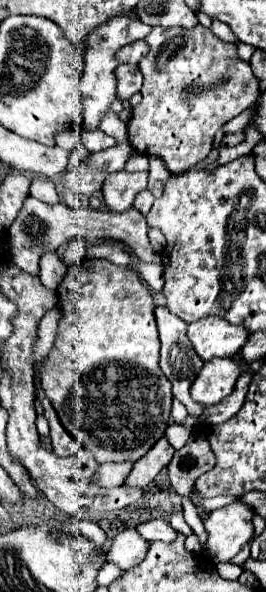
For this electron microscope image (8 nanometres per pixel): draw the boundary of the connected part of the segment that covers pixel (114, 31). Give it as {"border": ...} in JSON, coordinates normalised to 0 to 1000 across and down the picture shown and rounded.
{"border":[[[455,27],[455,30],[417,30],[410,37],[380,41],[327,64],[320,122],[312,122],[312,132],[297,139],[297,149],[305,149],[305,159],[312,159],[312,203],[305,203],[305,216],[312,220],[335,220],[335,223],[365,220],[380,203],[387,203],[387,193],[417,182],[425,169],[440,166],[432,162],[432,128],[425,128],[425,118],[432,118],[440,108],[432,108],[425,91],[455,78],[470,78],[485,71],[508,71],[523,64],[545,64],[560,51],[568,51],[568,44],[538,41],[530,34],[485,34],[485,30]]]}

